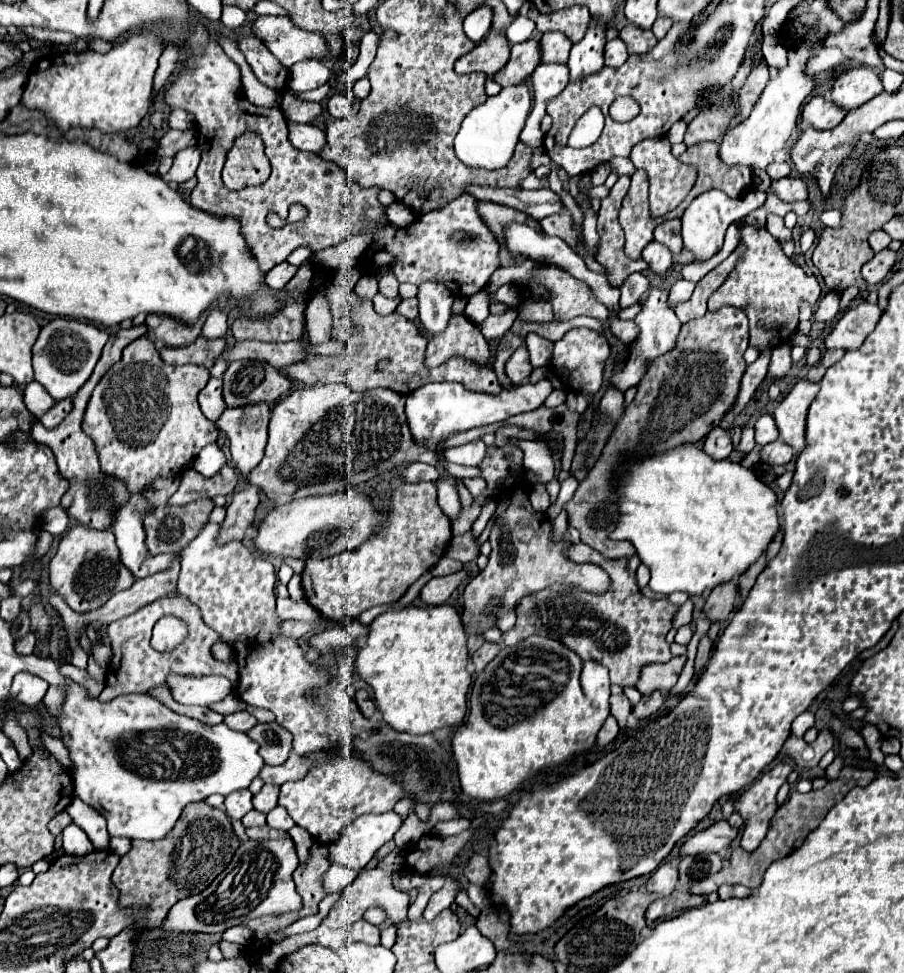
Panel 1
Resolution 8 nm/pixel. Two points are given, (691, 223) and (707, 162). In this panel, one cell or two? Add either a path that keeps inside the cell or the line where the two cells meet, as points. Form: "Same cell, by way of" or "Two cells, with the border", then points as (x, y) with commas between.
Two cells, with the border (681, 218), (686, 207), (698, 195), (710, 189), (719, 189), (726, 193), (728, 197), (733, 198), (743, 197), (747, 192), (753, 190)

